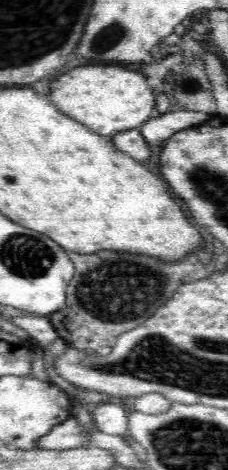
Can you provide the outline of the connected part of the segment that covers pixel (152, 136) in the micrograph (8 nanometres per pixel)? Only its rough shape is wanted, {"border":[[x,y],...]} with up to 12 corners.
{"border":[[178,107],[140,126],[158,148],[179,130],[210,119],[205,112]]}

